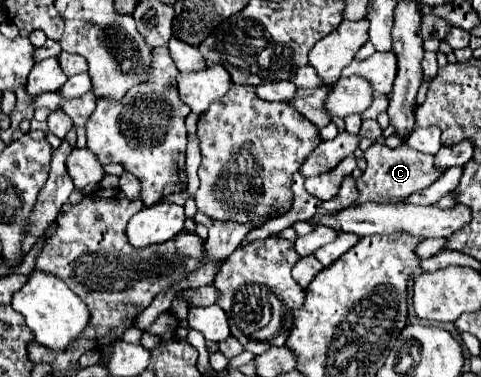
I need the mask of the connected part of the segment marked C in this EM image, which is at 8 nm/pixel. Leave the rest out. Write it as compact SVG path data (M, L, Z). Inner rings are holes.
M373 143L365 151L363 157L367 161L367 169L361 173L361 177L355 183L355 187L359 191L359 197L355 199L353 205L361 205L365 201L403 203L409 195L427 189L433 181L437 181L441 177L441 173L433 165L433 155L417 153L415 149L407 147L405 143L401 147L397 147L397 149L389 149L383 143Z

